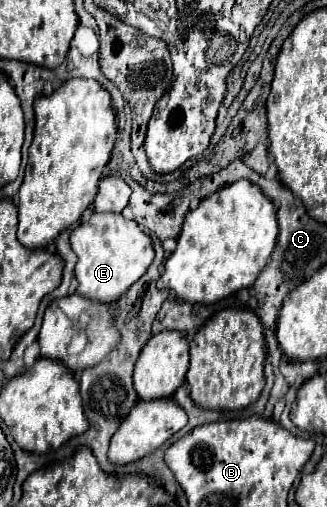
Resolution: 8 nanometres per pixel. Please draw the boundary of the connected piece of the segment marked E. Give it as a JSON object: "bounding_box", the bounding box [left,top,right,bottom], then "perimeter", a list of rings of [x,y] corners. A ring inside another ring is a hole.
{"bounding_box":[70,212,154,304],"perimeter":[[[92,212],[92,216],[72,232],[70,244],[78,256],[74,270],[78,294],[104,304],[118,300],[134,282],[144,276],[154,260],[154,248],[148,234],[144,234],[134,220],[126,220],[122,214],[114,212]]]}

